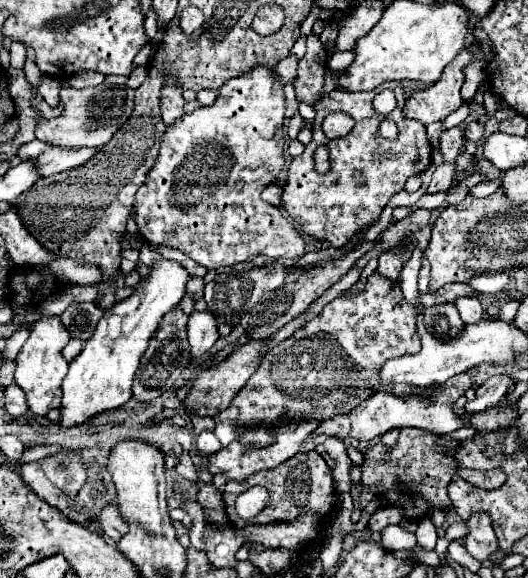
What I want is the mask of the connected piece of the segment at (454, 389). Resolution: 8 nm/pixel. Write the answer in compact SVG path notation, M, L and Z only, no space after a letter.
M460 374L460 376L454 376L450 378L444 386L440 386L438 390L432 390L428 392L426 398L420 398L418 394L410 396L410 398L402 398L402 396L394 396L394 394L376 394L368 400L364 400L360 406L356 406L352 412L348 414L338 414L330 420L324 420L320 422L316 434L326 434L326 436L334 436L334 438L352 438L352 440L358 440L358 442L372 442L374 438L382 436L384 432L388 430L394 430L394 428L408 428L408 426L414 426L414 428L422 428L422 430L428 430L428 432L434 432L434 434L448 434L448 432L454 432L458 428L464 428L466 422L460 420L454 412L452 412L452 404L470 388L470 376L466 374Z

